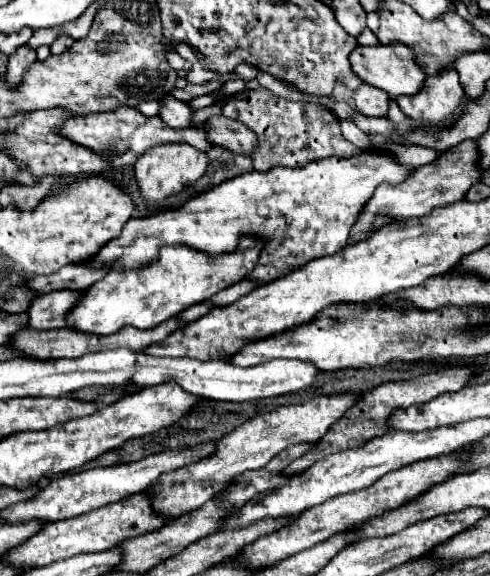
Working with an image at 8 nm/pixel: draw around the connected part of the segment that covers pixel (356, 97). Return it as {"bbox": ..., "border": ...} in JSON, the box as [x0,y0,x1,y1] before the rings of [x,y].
{"bbox":[353,85,389,117],"border":[[[361,85],[355,93],[353,93],[353,101],[357,105],[357,109],[365,115],[365,117],[385,117],[387,109],[389,109],[389,95],[381,93],[381,89],[373,89],[371,85]]]}

